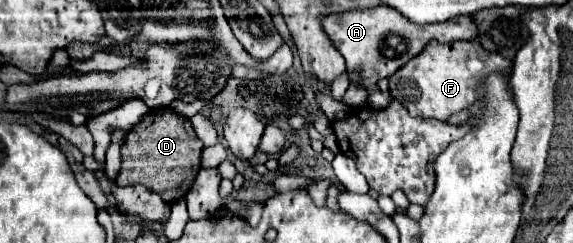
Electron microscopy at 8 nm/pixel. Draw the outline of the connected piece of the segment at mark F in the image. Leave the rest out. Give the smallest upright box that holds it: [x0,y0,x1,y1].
[390,40,512,120]

